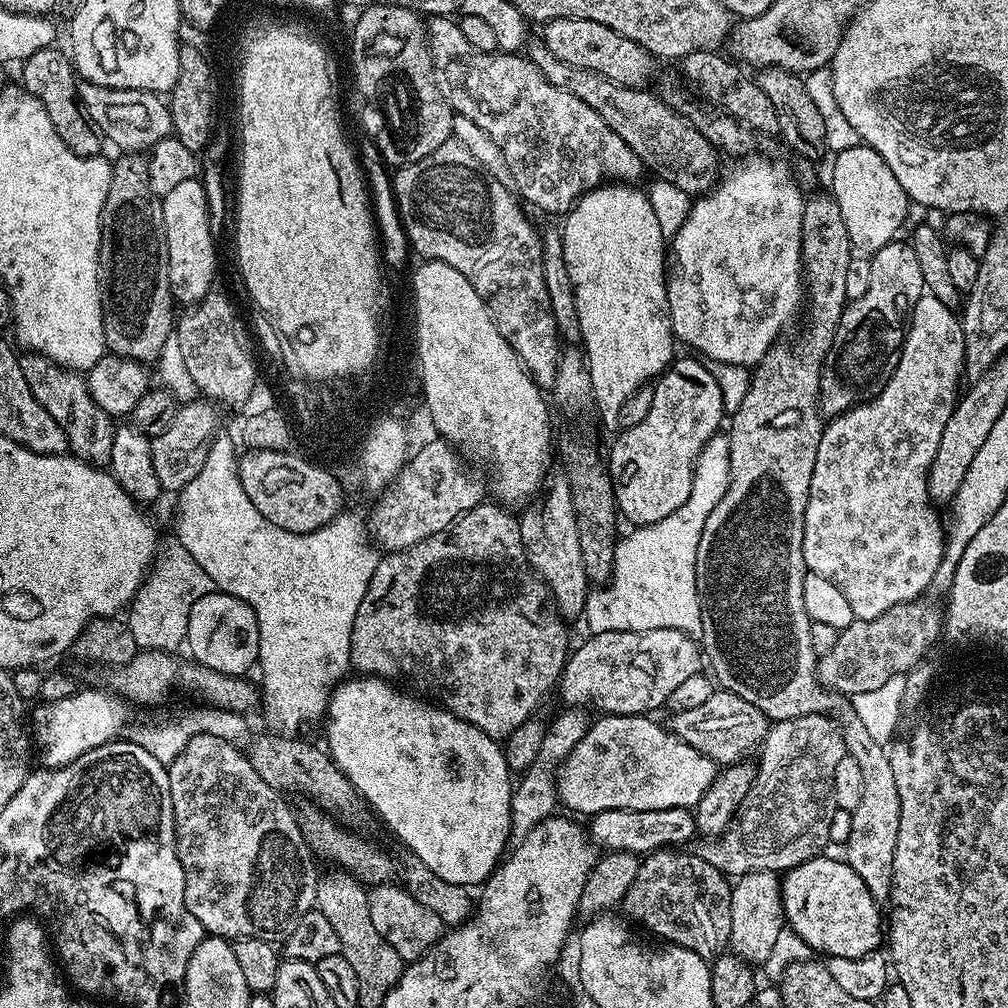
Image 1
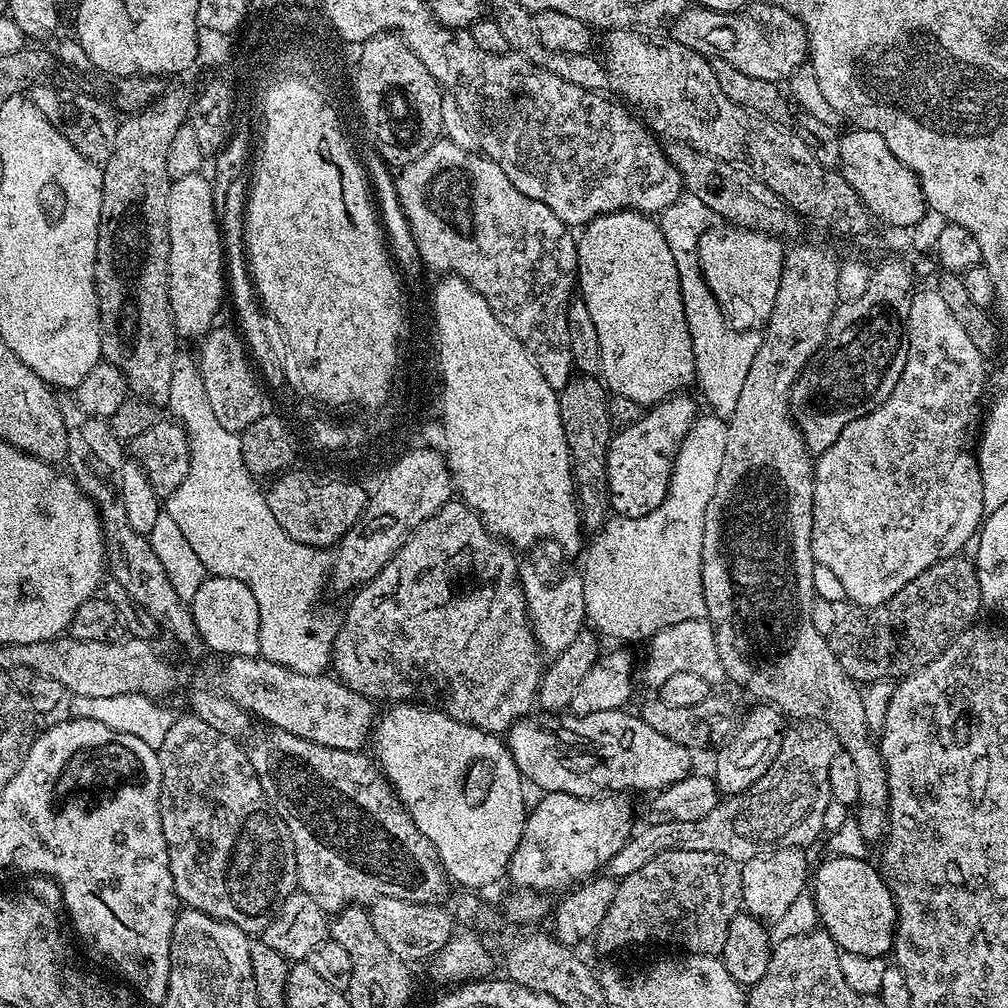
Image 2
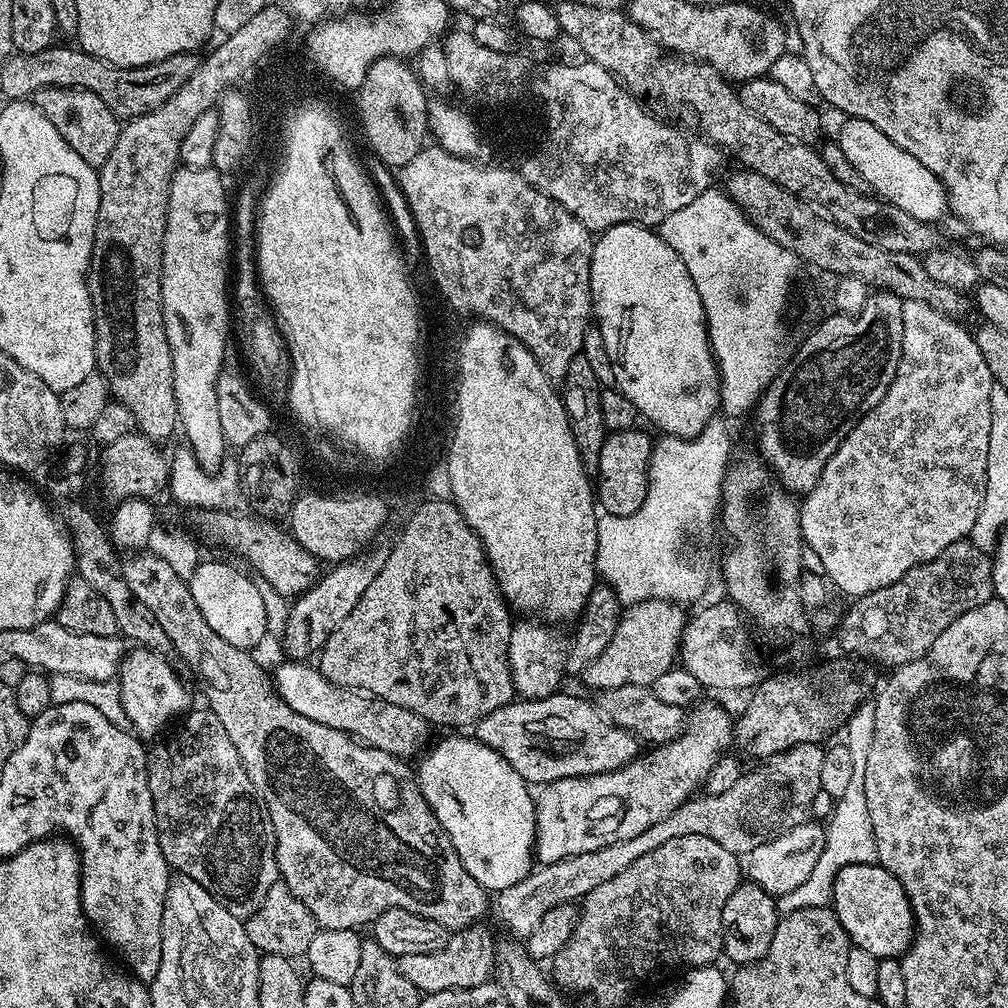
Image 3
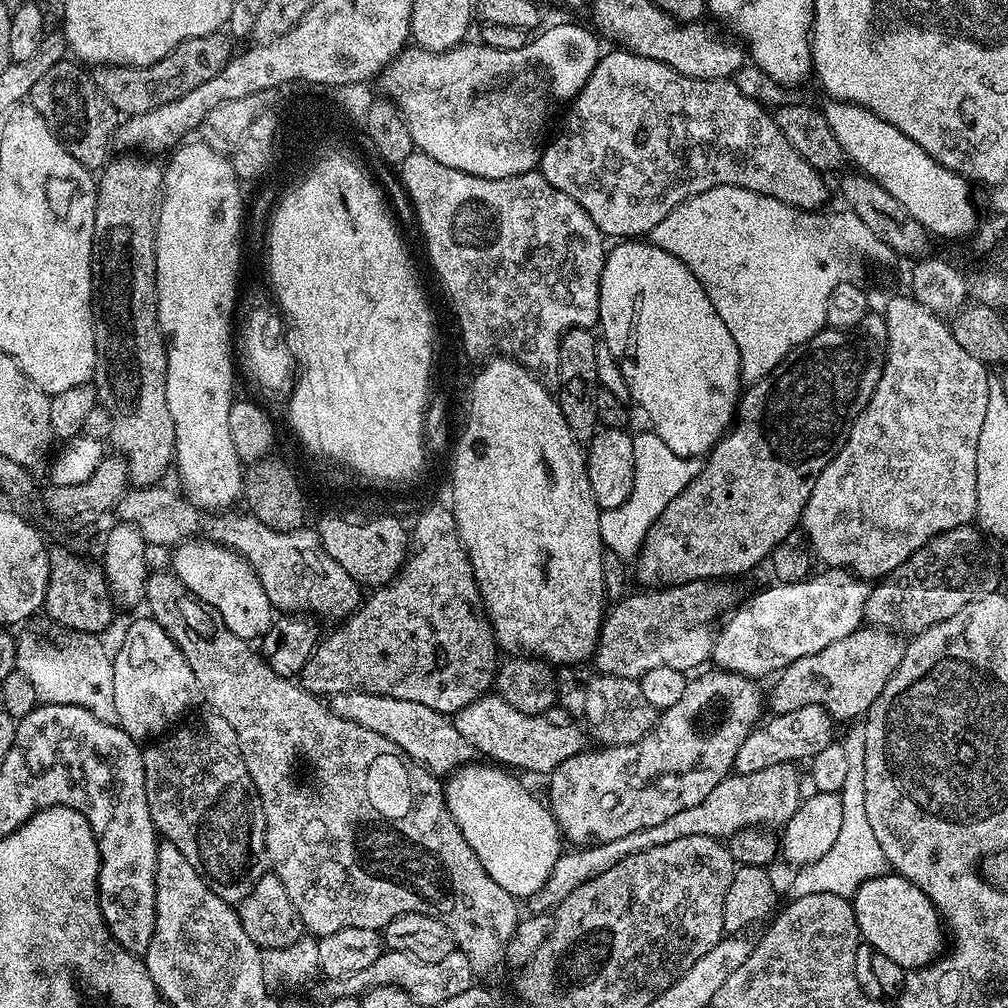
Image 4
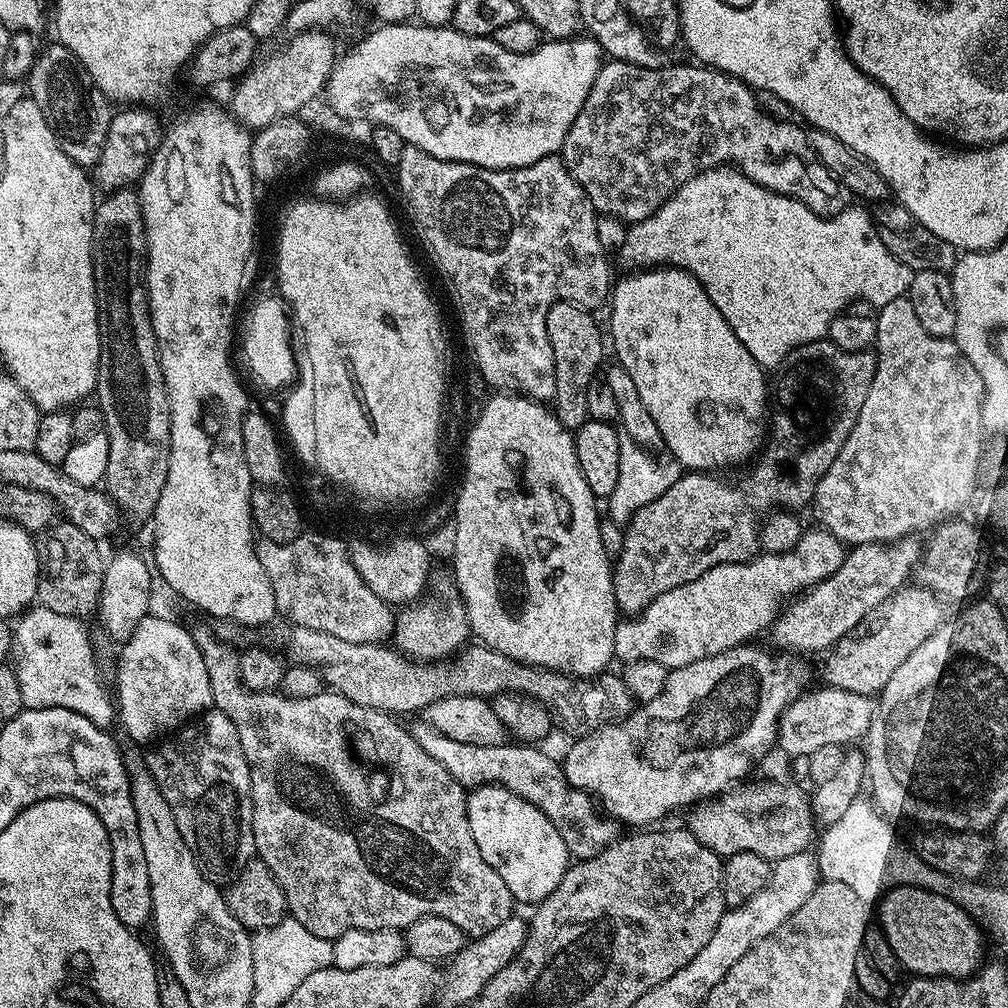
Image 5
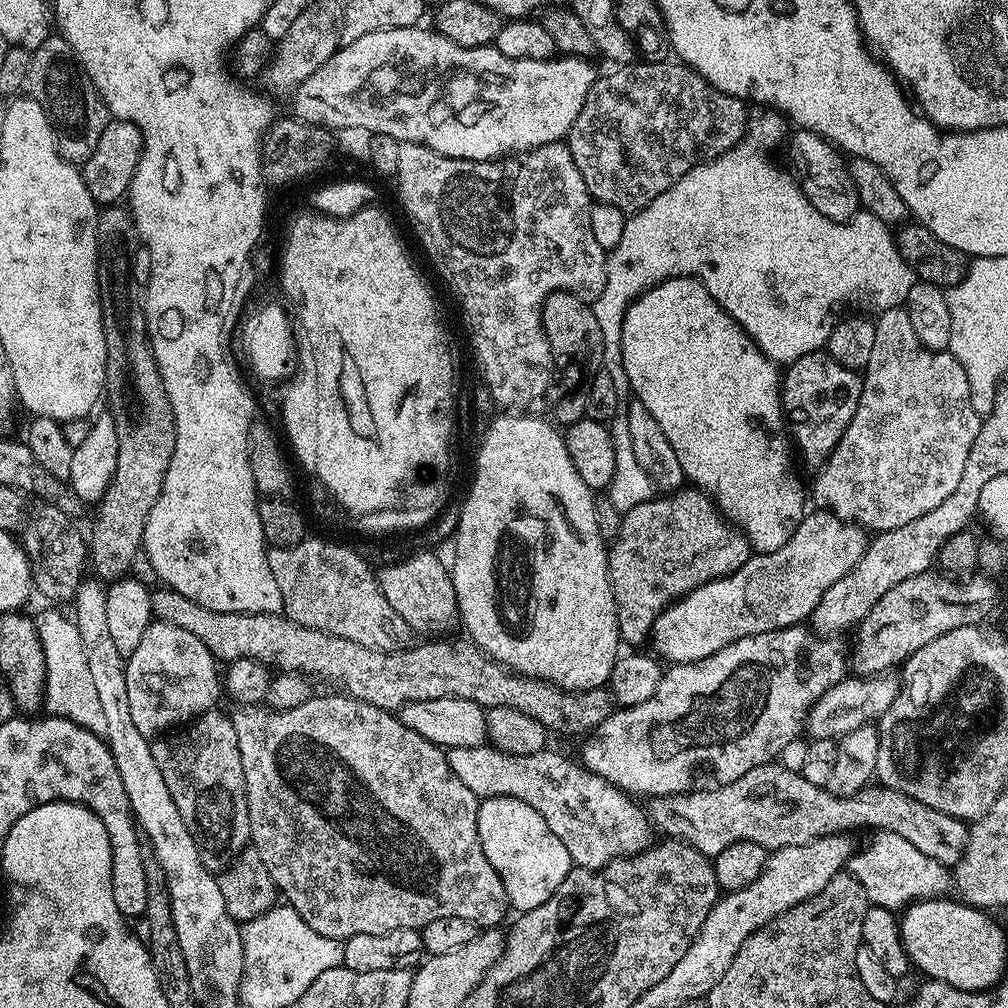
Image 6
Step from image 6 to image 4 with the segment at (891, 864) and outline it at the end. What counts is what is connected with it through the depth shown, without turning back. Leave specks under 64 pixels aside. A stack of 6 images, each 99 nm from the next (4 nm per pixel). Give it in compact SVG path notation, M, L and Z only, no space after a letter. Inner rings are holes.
M852 726L842 737L846 750L847 773L846 782L842 782L842 790L838 793L842 802L842 827L838 830L838 839L834 846L818 858L818 862L803 865L800 872L792 880L791 899L797 900L806 894L838 894L851 898L870 878L878 878L889 871L886 854L882 854L882 846L878 846L878 838L874 838L874 829L866 819L866 730L862 726Z

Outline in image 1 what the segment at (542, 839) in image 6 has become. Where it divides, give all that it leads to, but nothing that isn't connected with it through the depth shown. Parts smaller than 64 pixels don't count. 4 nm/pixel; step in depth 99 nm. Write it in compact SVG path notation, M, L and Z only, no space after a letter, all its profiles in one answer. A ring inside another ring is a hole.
M357 675L353 678L344 678L331 689L328 703L326 705L326 717L328 716L328 744L326 751L332 761L342 770L342 774L348 777L348 781L356 788L360 799L369 809L377 812L384 819L384 824L408 847L407 851L420 859L438 878L446 878L446 882L463 884L465 886L483 885L484 881L496 871L502 855L505 853L504 846L510 842L510 831L512 828L512 790L514 787L514 776L509 771L504 749L491 736L487 736L478 726L458 718L453 712L440 707L435 702L429 702L419 695L407 696L399 692L395 683L380 679L379 676Z

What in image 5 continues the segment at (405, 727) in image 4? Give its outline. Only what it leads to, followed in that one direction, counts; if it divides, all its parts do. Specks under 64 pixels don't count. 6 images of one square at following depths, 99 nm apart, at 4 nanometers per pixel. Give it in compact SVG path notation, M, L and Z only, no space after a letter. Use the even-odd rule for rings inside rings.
M427 722L411 725L410 731L434 762L446 766L450 774L463 784L465 789L478 788L482 784L500 784L506 790L518 794L530 806L538 806L550 822L554 822L554 830L562 834L562 842L566 842L569 853L576 858L587 858L601 852L617 839L617 821L598 811L598 804L588 793L570 786L564 777L561 761L543 752L543 747L533 746L528 742L505 742L498 746L474 746L470 742L454 742L454 738L446 738L438 730L431 728Z

